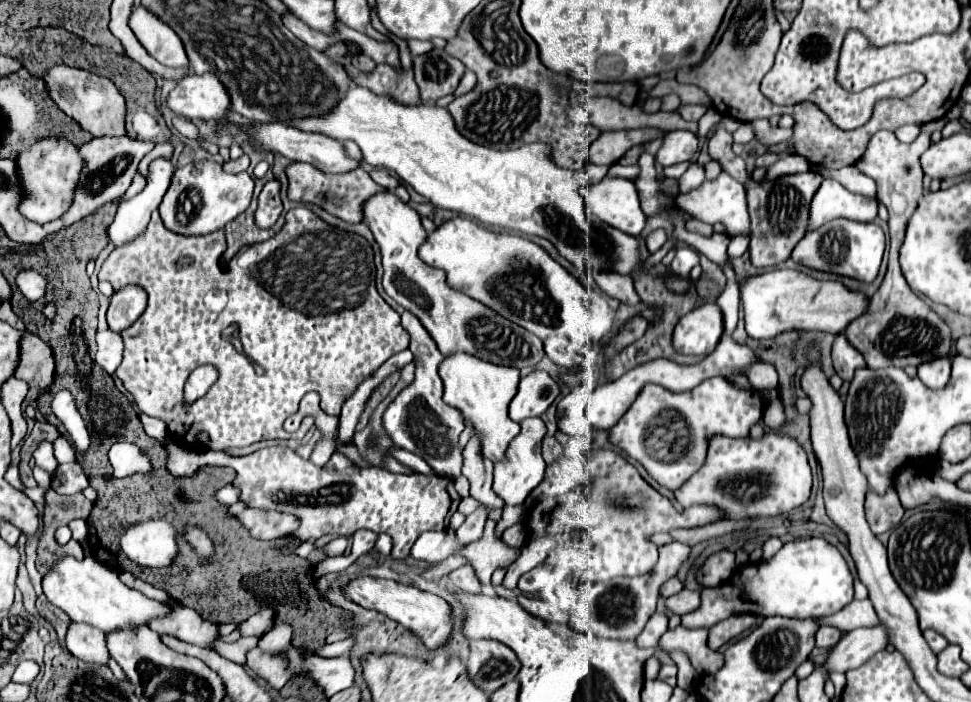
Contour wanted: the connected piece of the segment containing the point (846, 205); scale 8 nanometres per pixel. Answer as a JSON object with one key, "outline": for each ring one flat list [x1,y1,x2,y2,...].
{"outline":[[823,180,811,206,809,228,819,228,823,222,847,218,857,222,873,222,877,218,877,200,849,192,837,180]]}

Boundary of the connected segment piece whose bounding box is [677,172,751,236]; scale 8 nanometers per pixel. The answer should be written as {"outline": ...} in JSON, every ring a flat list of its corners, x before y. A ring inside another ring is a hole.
{"outline":[[721,172,717,180,713,180,713,182,705,180,697,190,693,190,689,194,683,194,683,196,677,196,677,206,683,208,687,214,691,214,695,220,701,220,705,224,715,224,715,222,725,224,729,236,751,232,745,188,743,188,743,184,739,184,735,178,731,178,725,172]]}

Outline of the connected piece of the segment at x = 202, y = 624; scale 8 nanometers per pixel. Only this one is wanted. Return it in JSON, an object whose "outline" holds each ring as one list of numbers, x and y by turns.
{"outline":[[167,600,165,604,171,606,171,614,167,618,155,618,147,626,157,634,171,634,179,640,185,640,189,644,197,644,201,648,213,648,213,642,221,638,219,628,203,618,199,618,191,608]]}

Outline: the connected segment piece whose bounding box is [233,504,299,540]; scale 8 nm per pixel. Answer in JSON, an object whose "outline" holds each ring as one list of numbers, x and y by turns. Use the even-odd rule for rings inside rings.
{"outline":[[237,504,233,510,233,516,251,534,251,538,259,538,259,540,281,538,289,530,295,530,299,526,299,520,295,520,291,514,279,514,279,512,259,514,257,510,247,510]]}

